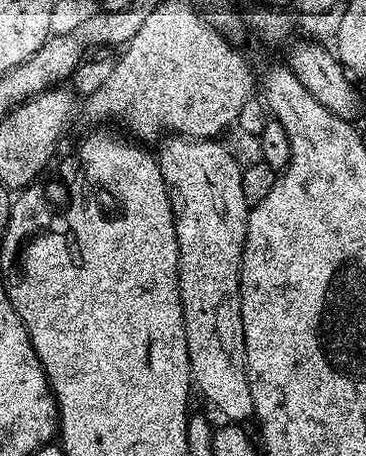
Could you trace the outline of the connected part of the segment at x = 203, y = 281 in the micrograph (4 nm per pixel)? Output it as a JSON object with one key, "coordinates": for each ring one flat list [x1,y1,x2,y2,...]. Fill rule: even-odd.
{"coordinates":[[169,136,161,144,161,151,156,151,155,157,163,172,163,180,169,185,175,236,179,244,179,292,187,332,191,382,196,389,197,386,201,389,202,396,225,417,222,419,241,424,246,421,244,418,254,417,245,367,245,333,241,315,241,257,251,209,247,200,243,200,243,166,237,163,236,156,221,140]]}

